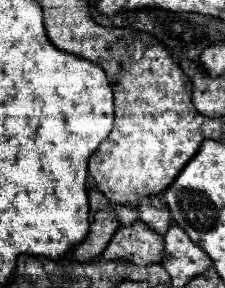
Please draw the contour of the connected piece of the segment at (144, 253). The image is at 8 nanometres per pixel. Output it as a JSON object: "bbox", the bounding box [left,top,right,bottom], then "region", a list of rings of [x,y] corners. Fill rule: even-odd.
{"bbox":[103,220,163,266],"region":[[[141,220],[117,228],[111,242],[103,252],[105,260],[131,260],[137,266],[163,260],[163,236],[147,228]]]}

